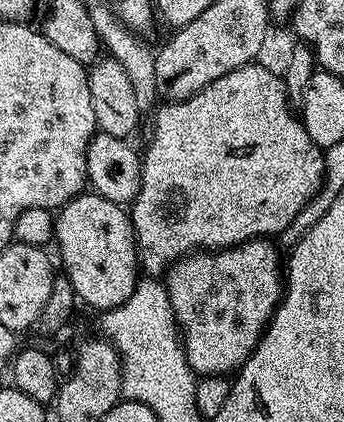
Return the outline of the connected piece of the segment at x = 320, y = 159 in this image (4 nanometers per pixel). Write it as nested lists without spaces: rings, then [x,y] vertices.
[[[257,62],[235,69],[223,77],[219,77],[202,91],[196,91],[186,99],[162,102],[162,107],[153,115],[153,136],[149,139],[149,148],[143,151],[141,161],[141,180],[138,193],[131,204],[131,222],[133,238],[137,241],[137,262],[140,270],[149,277],[161,277],[176,264],[182,255],[196,253],[202,249],[215,251],[222,247],[233,247],[246,239],[280,236],[289,228],[291,221],[302,210],[305,203],[320,188],[324,174],[324,156],[322,148],[316,147],[296,114],[289,112],[286,105],[289,99],[282,83],[282,76],[269,72]]]

